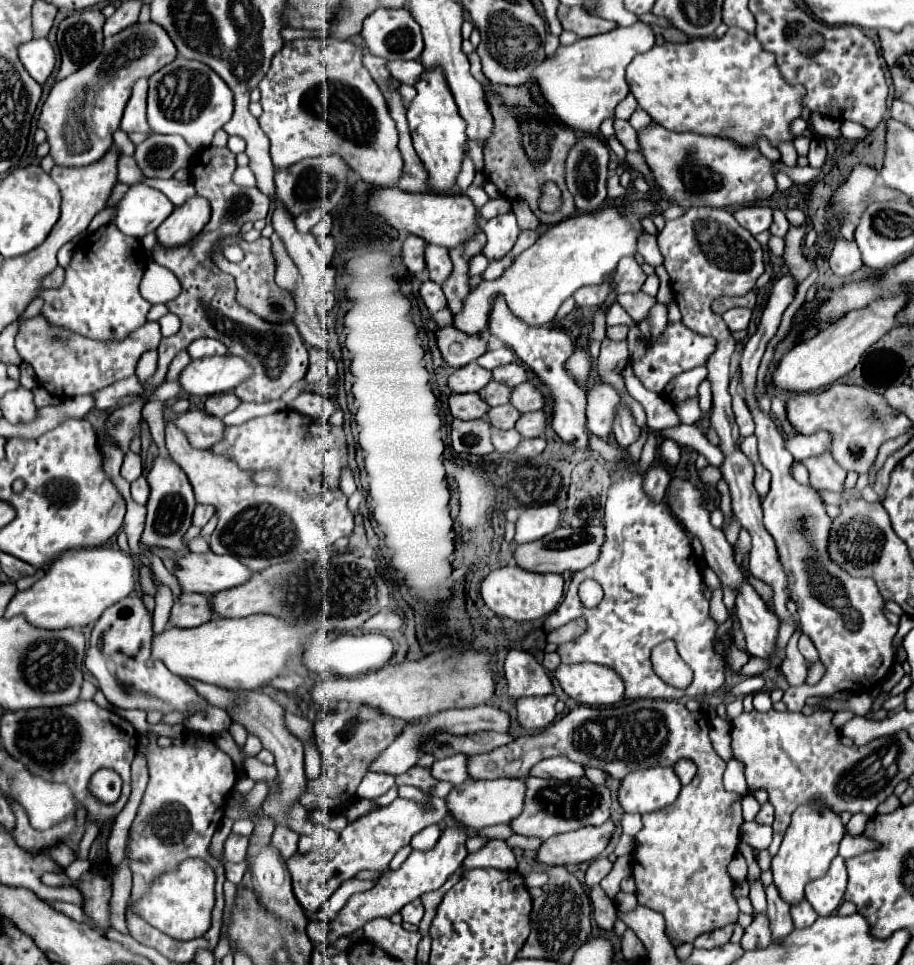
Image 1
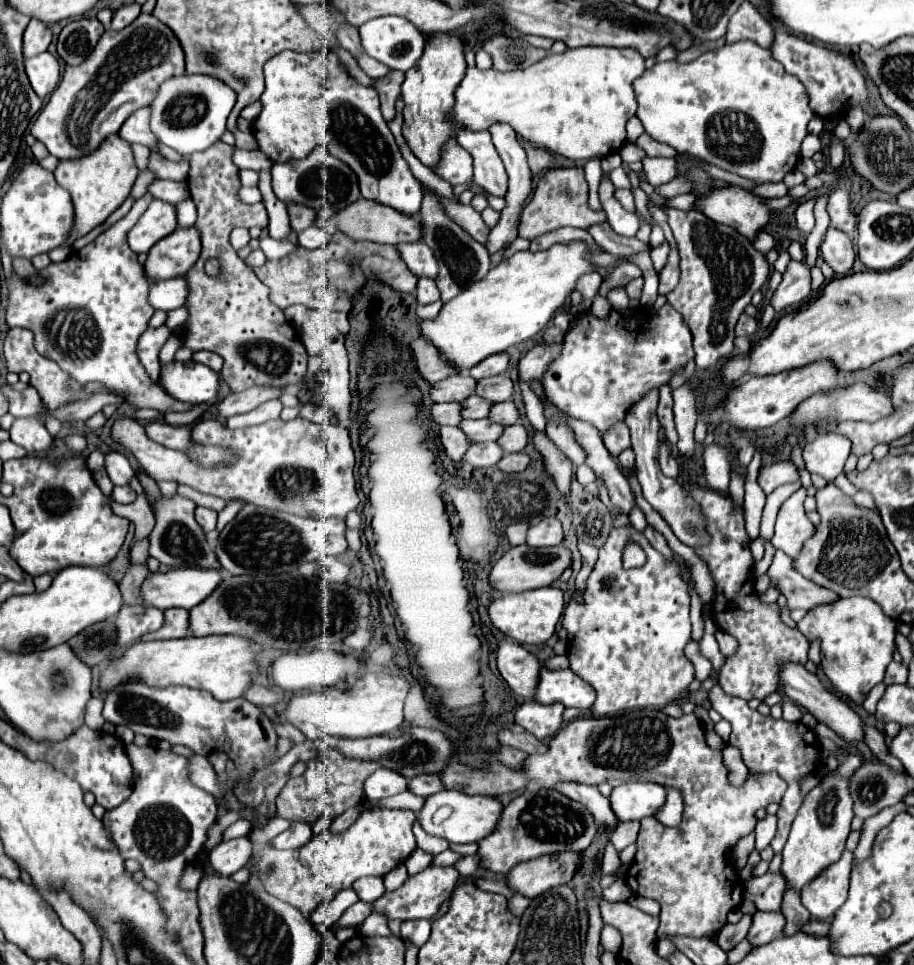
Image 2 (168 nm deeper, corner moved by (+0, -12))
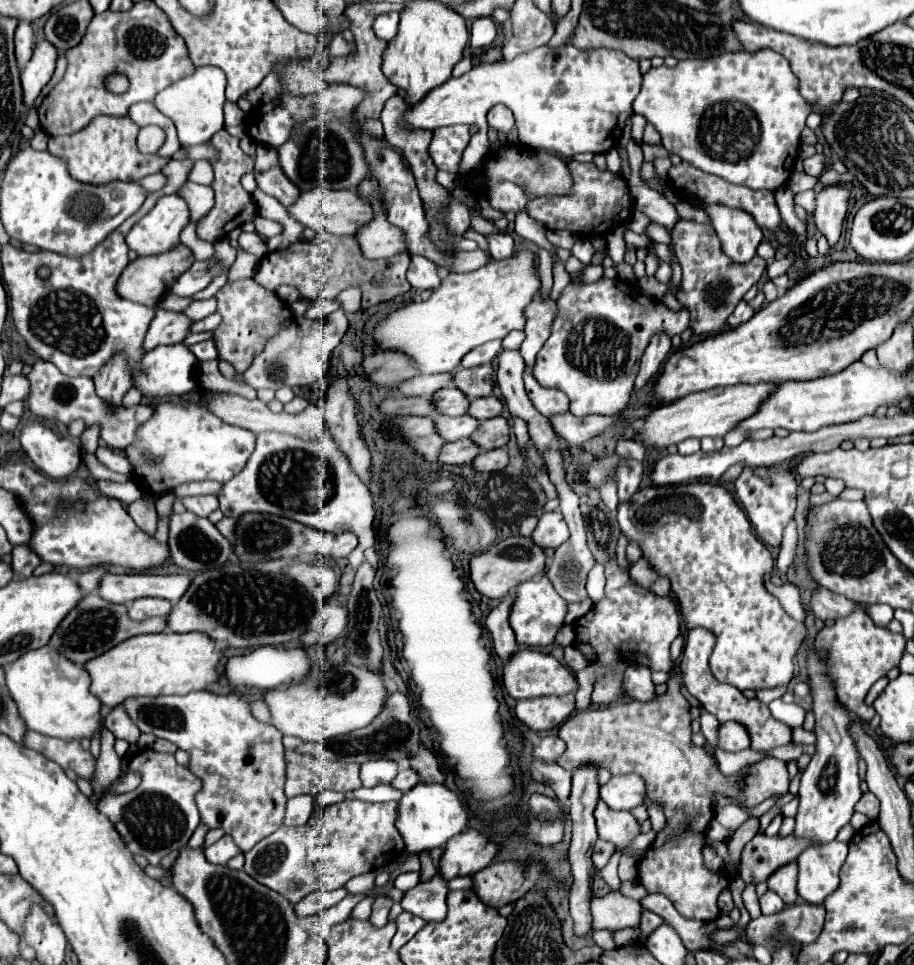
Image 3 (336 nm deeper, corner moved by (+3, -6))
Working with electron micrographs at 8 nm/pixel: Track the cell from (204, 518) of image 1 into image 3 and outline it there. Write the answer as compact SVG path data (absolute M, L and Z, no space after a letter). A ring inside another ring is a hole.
M208 494L208 496L184 496L180 498L180 502L184 504L184 508L188 512L194 512L196 516L208 516L210 512L214 512L218 508L218 498Z

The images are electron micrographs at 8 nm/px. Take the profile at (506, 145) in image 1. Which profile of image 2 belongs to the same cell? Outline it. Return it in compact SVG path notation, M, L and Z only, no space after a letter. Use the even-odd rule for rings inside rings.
M519 138L523 150L527 152L527 158L529 158L529 168L533 170L535 178L539 178L539 174L543 174L545 170L549 168L557 168L557 162L555 162L555 156L549 154L549 150L543 150L543 148L537 148L533 146L531 142L525 142L523 138Z

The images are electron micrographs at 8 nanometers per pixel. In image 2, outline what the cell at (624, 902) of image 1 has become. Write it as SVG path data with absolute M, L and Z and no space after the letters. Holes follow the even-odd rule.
M615 880L609 888L601 892L601 898L607 902L625 902L631 896L631 890L627 888L625 880Z

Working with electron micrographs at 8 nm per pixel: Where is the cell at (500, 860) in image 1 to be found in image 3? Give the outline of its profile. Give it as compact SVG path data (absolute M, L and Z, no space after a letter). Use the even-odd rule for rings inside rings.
M378 896L374 900L374 906L372 906L372 916L370 916L370 922L374 926L384 926L388 922L388 912L392 908L392 898L388 896Z

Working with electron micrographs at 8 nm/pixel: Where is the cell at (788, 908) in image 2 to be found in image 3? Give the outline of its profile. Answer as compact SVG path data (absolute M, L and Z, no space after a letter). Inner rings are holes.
M796 862L784 864L784 868L778 868L778 872L774 872L774 876L770 876L768 888L774 890L786 904L794 904L798 900L796 876L798 876Z

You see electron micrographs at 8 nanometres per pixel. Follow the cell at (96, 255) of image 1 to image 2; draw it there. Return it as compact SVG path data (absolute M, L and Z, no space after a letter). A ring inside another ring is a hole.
M145 194L139 198L129 214L113 224L107 232L103 232L95 242L87 244L79 252L73 252L67 260L55 262L49 268L41 270L41 276L45 276L45 284L39 288L29 286L27 282L13 276L9 284L9 304L7 304L7 324L9 328L21 326L35 334L35 348L45 358L51 358L57 362L67 374L71 374L77 382L101 382L115 390L125 390L129 394L127 402L139 406L139 408L155 408L159 412L179 412L189 410L189 404L183 404L169 394L165 394L157 384L149 382L149 376L145 374L139 358L137 358L137 340L147 330L147 322L153 316L153 308L147 304L147 290L149 282L145 276L143 266L137 260L137 254L127 244L127 232L133 228L133 224L139 220L147 204L151 202L151 196Z

